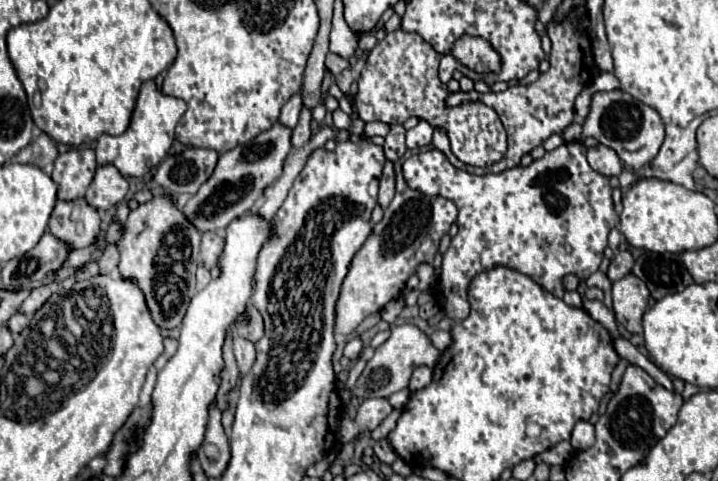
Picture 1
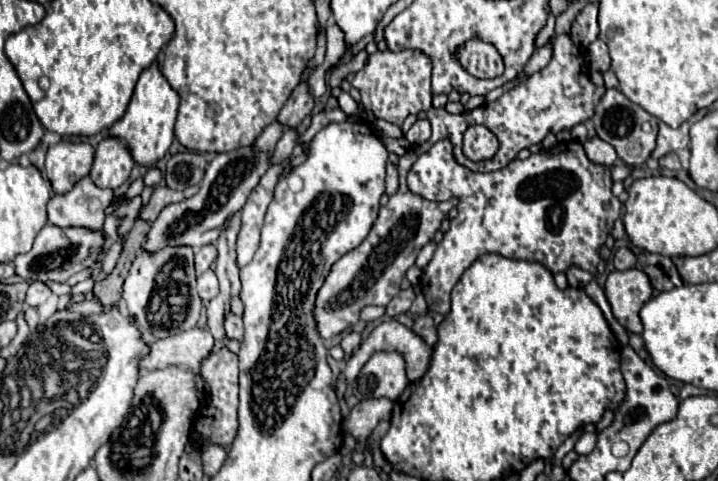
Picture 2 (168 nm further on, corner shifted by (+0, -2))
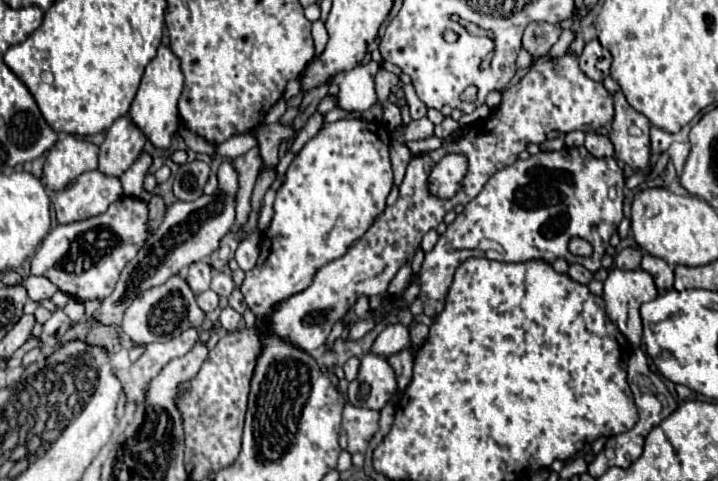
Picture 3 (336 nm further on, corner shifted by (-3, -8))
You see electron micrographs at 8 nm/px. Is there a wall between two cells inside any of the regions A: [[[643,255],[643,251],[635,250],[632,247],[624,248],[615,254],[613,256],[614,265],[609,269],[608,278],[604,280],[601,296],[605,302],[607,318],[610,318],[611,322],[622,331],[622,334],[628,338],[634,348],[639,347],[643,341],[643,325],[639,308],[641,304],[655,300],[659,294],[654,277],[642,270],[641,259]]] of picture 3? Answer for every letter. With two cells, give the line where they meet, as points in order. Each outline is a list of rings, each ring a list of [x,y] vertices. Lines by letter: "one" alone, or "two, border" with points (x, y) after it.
A: two, border (613, 267), (622, 269), (636, 269), (640, 267)

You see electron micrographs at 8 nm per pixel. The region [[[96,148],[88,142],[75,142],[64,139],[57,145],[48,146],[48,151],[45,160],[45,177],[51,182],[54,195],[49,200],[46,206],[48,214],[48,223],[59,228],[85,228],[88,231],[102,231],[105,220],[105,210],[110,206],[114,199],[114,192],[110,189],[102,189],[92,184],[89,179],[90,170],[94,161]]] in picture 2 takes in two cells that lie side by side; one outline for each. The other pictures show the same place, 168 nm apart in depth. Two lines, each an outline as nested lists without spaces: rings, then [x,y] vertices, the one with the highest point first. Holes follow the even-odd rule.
[[[64,139],[57,145],[48,146],[45,160],[45,177],[51,182],[54,194],[67,194],[82,178],[89,177],[96,148],[88,142],[75,142]]]
[[[89,177],[82,178],[67,194],[54,194],[46,206],[48,223],[59,228],[85,228],[102,231],[105,210],[114,199],[114,192],[92,184]]]

